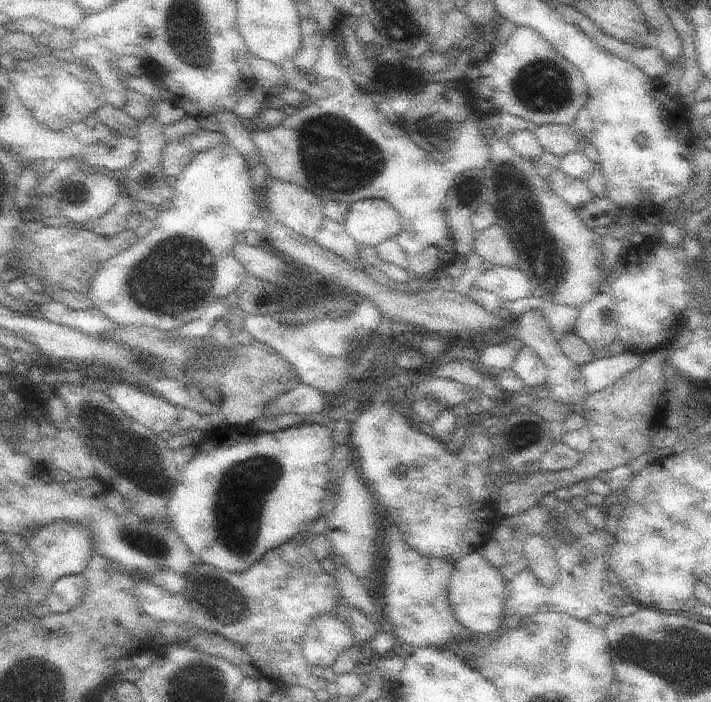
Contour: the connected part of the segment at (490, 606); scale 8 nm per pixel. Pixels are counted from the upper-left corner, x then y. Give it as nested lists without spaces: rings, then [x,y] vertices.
[[[479,551],[467,554],[454,565],[450,579],[450,606],[464,628],[481,637],[499,631],[504,619],[506,593],[506,582],[501,568],[496,568]]]

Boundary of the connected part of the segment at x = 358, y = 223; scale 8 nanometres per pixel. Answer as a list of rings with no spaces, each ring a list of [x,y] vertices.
[[[358,200],[350,207],[350,214],[345,222],[346,232],[359,245],[377,247],[381,242],[395,239],[402,230],[400,214],[386,200]]]

